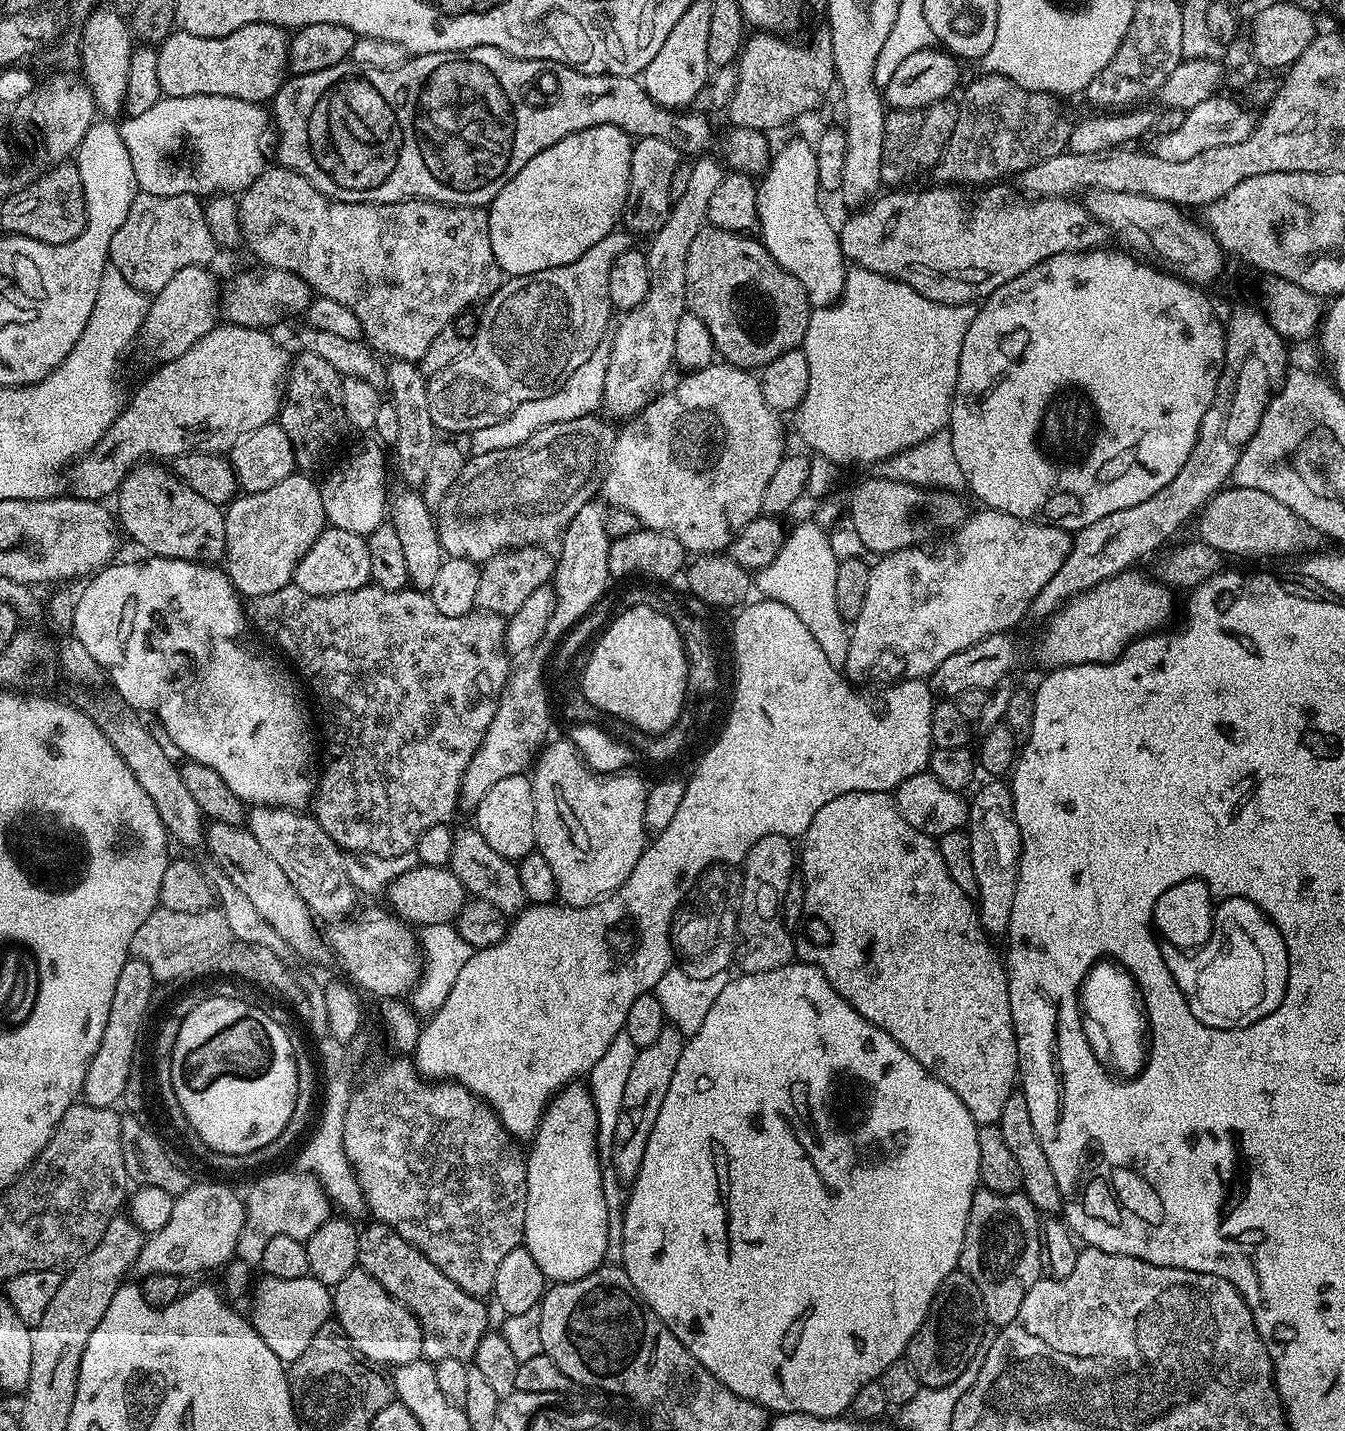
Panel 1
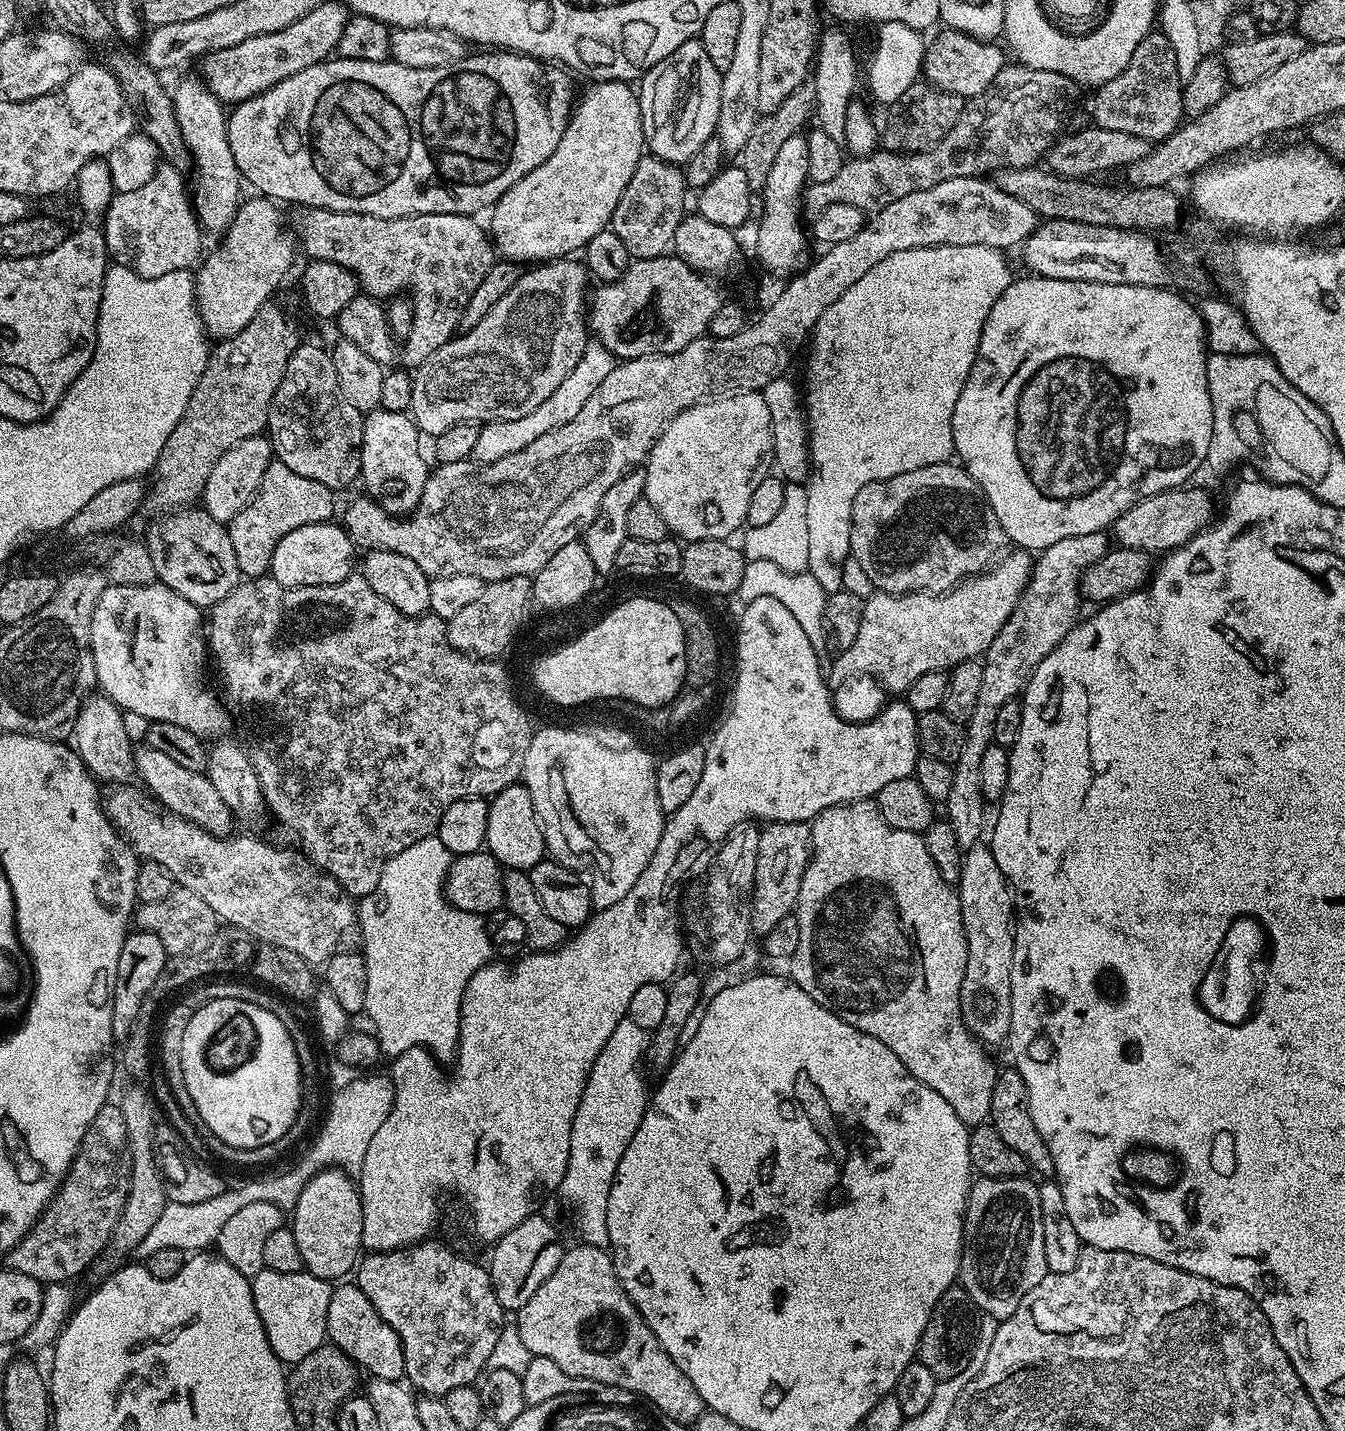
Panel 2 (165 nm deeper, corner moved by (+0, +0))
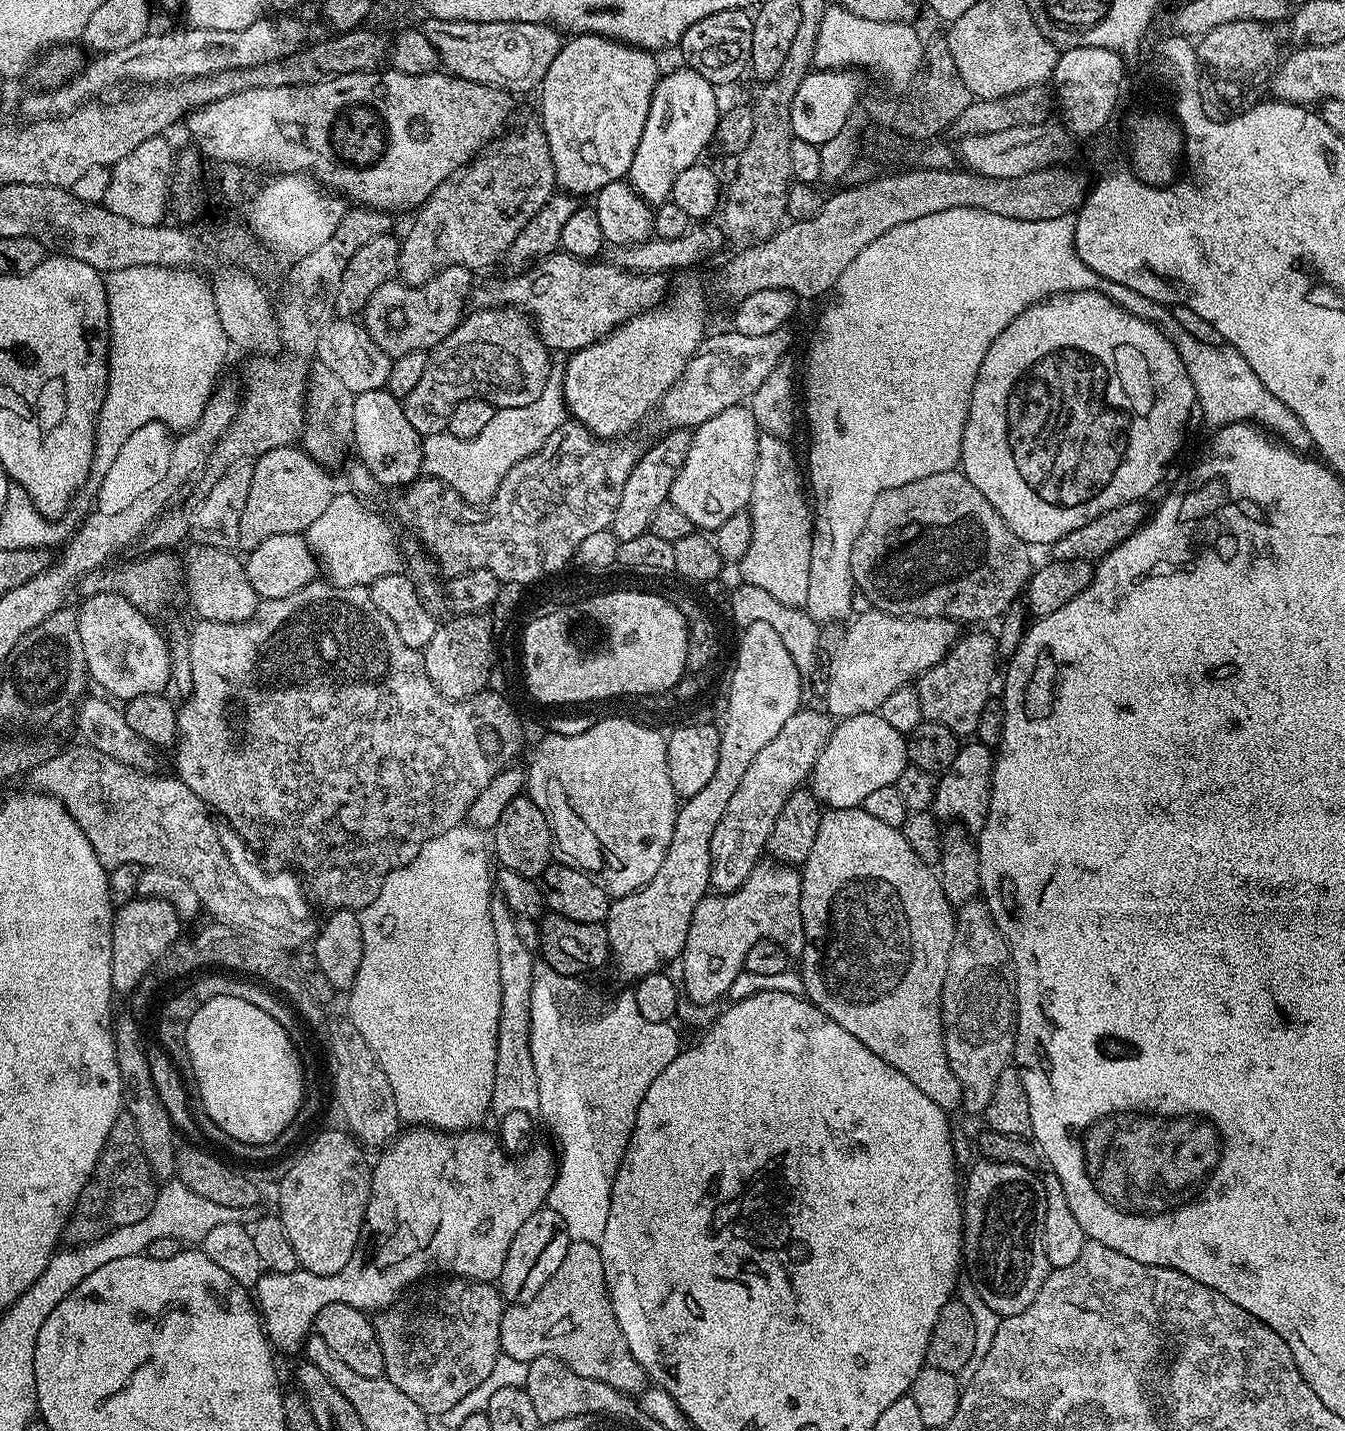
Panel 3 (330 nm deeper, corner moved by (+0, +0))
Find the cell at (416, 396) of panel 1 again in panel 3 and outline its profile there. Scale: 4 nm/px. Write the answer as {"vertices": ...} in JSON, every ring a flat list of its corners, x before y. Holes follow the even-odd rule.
{"vertices":[[533,122,522,125,517,132,510,132,497,139,487,150,481,151,455,178,436,187,426,203,420,205,415,213,416,221,400,240,396,270,403,283,411,288,420,288,447,267,466,267,471,270,490,267,496,259,499,261,505,255,522,228,546,206,547,200,557,191,554,158,550,154,550,142,543,127]]}

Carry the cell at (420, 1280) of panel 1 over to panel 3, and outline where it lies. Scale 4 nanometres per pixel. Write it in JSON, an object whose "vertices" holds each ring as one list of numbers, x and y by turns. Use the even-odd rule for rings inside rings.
{"vertices":[[436,1278,405,1291,374,1320,376,1337,382,1346,384,1376,394,1382,406,1398,418,1402,424,1412,437,1414,449,1410,489,1377,495,1360,500,1357,500,1327,505,1307,499,1287,482,1280]]}

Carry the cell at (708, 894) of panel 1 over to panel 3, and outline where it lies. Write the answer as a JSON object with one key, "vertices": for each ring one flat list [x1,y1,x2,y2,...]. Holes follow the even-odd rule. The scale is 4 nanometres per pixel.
{"vertices":[[808,706,801,707,799,712,786,718,778,734,774,734,774,738,770,738,758,754,754,754,734,794,730,794,730,802,726,802,726,810,722,810,722,818,718,826,714,826,714,834,710,838,711,887,717,893,738,890,761,863,763,856,760,855,765,855,774,822,778,822,778,814,782,814,786,798,790,798,790,794,811,777,818,754,826,746,833,727,827,711,811,712]]}

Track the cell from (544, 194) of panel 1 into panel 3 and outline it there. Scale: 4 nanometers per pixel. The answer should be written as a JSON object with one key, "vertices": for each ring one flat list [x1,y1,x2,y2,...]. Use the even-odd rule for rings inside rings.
{"vertices":[[576,34,561,43,558,58,550,62,550,70,546,70,546,78,538,89,538,120,550,142,557,185,565,193,584,198,587,192,595,194,602,186,628,176,634,162,634,150,638,150,642,130,646,130,656,83,662,75,662,67,656,60,659,59,653,53,620,40,611,40,609,36]]}

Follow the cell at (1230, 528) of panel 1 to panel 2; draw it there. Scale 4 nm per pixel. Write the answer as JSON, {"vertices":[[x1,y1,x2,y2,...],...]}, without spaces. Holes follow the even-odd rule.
{"vertices":[[1192,487,1171,488,1130,506,1115,522,1115,543,1121,548,1137,548,1149,554,1167,554,1190,542,1192,536,1197,536,1214,520,1211,494]]}

